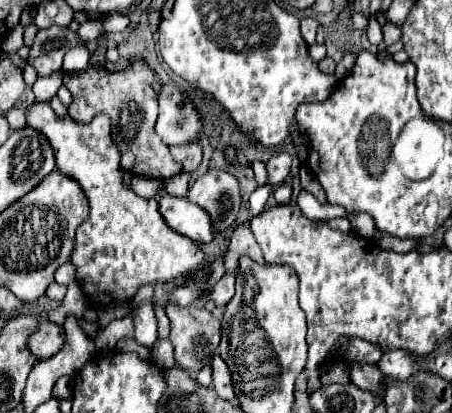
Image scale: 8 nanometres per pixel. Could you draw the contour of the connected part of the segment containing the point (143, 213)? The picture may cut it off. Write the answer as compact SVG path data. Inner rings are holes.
M33 103L31 107L27 107L27 125L35 127L37 131L41 131L53 151L55 151L55 159L57 159L57 169L63 175L69 175L71 179L75 179L79 183L79 187L83 189L85 197L89 199L89 219L83 221L79 225L79 231L75 235L75 247L71 253L71 263L77 269L77 283L81 285L87 301L93 307L107 307L107 297L111 303L119 303L119 301L131 301L137 293L137 289L141 285L155 285L155 283L173 283L179 279L191 279L197 289L199 289L199 297L205 297L207 301L215 303L217 307L225 307L235 291L236 274L227 273L223 275L215 287L209 287L209 279L211 275L207 275L209 263L201 257L205 257L205 253L201 251L201 245L187 239L185 235L179 235L177 231L173 231L171 227L165 225L161 213L159 213L159 205L157 199L143 199L137 193L133 193L133 189L129 185L123 183L123 173L121 173L121 151L113 141L111 135L111 119L105 113L95 115L95 119L91 119L89 123L73 123L73 119L67 117L57 117L53 113L53 109L49 107L49 103Z

